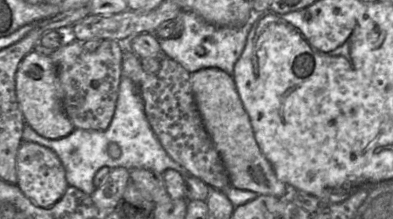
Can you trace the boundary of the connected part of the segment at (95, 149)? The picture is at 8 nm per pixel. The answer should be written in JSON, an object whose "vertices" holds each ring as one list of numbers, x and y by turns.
{"vertices":[[122,75,113,119,106,130,75,128,66,137,47,139,40,136,25,122,22,141,34,142,55,152,65,168,68,185,74,186,88,195,97,189,93,184,93,178,102,167,110,169,124,167,130,171,147,169,160,174,172,169,185,178,188,175,187,171,169,157,152,131,145,116,141,95,134,94,134,87,135,83]]}

